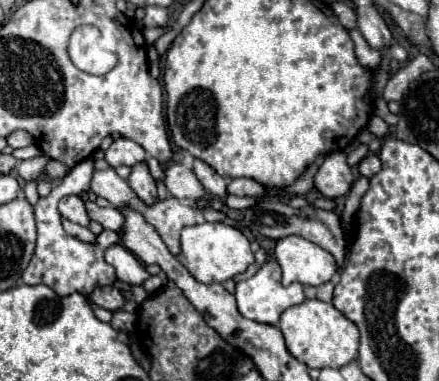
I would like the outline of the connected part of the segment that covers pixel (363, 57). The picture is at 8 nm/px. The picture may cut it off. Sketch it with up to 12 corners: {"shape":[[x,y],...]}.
{"shape":[[351,29],[355,55],[367,69],[381,61],[379,51],[367,47],[359,29]]}

